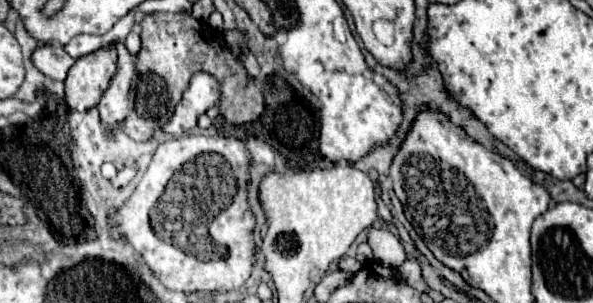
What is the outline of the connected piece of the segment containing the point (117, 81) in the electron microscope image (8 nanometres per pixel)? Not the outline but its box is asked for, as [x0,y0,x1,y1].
[98,41,134,127]

